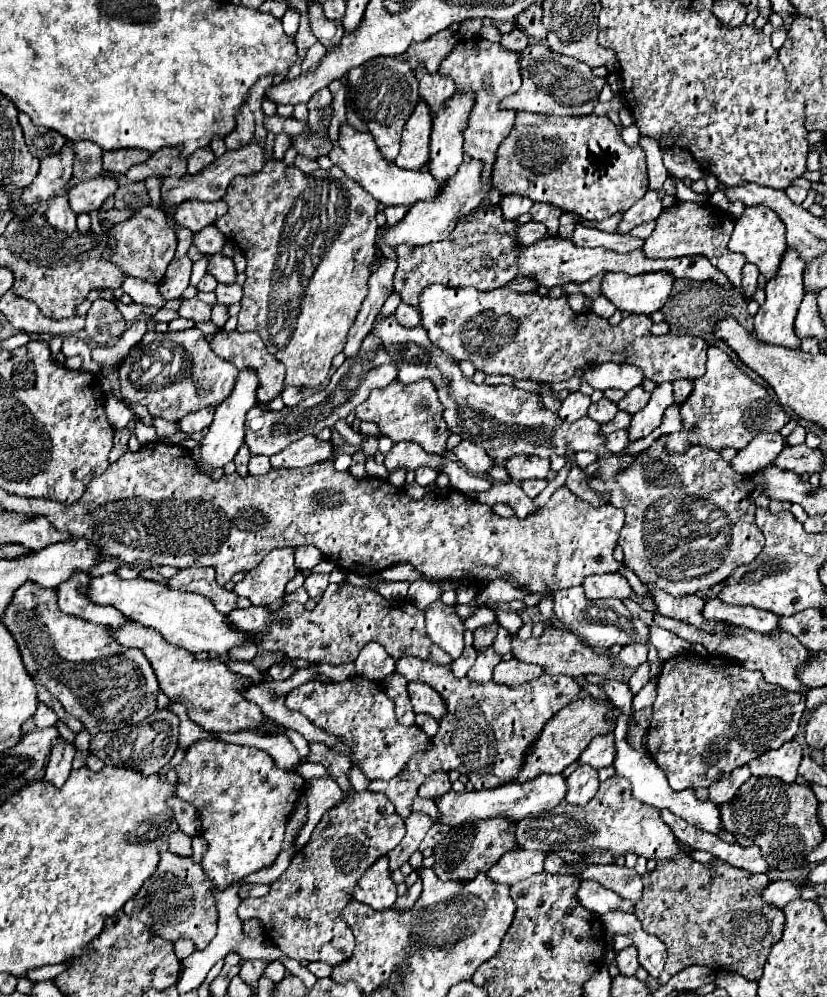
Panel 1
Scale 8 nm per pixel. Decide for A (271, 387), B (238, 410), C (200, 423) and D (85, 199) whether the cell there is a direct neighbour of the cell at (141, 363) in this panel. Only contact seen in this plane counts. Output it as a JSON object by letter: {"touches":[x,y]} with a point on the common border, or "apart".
{"A":{"touches":[221,357]},"B":{"touches":[230,390]},"C":{"touches":[194,410]},"D":"apart"}

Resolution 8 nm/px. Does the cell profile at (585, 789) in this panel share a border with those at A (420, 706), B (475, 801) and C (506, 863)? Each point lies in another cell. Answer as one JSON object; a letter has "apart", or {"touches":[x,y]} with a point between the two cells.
{"A":"apart","B":{"touches":[566,788]},"C":"apart"}

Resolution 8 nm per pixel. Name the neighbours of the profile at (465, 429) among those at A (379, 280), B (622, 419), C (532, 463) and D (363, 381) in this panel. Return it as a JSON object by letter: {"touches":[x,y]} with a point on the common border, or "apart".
{"A":{"touches":[372,322]},"B":{"touches":[602,432]},"C":{"touches":[526,454]},"D":{"touches":[387,354]}}

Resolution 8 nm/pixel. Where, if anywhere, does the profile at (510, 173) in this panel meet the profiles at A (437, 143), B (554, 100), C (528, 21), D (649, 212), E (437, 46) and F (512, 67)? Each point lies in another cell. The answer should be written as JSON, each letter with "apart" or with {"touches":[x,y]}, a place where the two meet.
{"A":"apart","B":{"touches":[554,115]},"C":"apart","D":{"touches":[636,200]},"E":"apart","F":{"touches":[499,147]}}

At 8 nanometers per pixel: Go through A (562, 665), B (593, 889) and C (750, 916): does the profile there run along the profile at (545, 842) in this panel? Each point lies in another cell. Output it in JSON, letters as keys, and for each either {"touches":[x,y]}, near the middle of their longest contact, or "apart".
{"A":"apart","B":"apart","C":{"touches":[674,858]}}

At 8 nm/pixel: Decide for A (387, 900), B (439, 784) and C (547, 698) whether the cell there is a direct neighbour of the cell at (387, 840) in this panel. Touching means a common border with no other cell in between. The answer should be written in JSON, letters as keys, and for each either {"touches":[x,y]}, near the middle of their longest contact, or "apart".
{"A":{"touches":[364,872]},"B":"apart","C":{"touches":[389,802]}}

